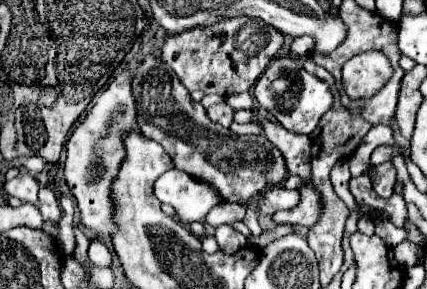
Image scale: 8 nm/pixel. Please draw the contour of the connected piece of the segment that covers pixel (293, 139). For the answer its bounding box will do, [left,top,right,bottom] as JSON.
[261,116,311,178]

